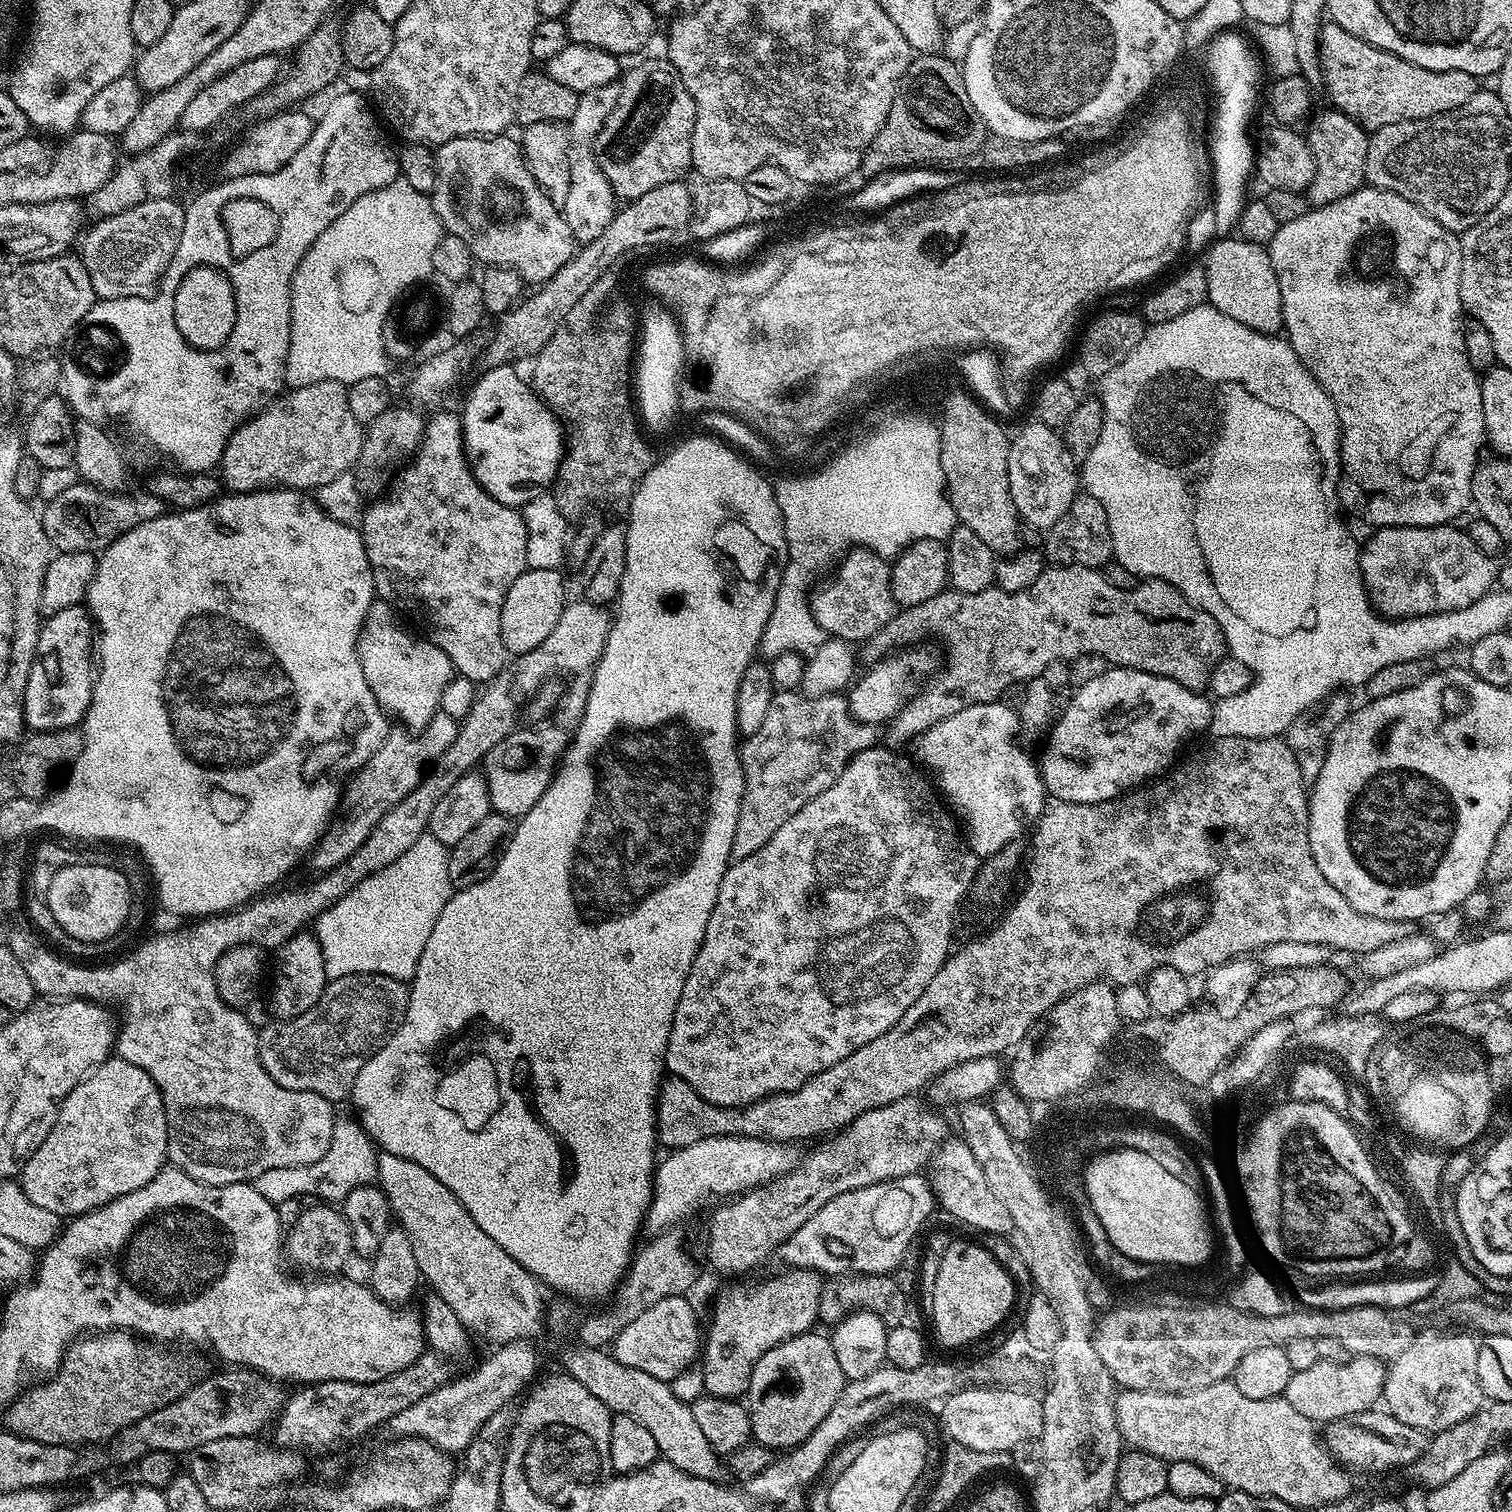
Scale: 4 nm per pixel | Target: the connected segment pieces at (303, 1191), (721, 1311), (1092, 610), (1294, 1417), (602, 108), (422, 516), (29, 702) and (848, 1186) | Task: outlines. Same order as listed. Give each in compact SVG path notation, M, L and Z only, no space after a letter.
M337 1115L330 1150L326 1150L326 1154L322 1154L318 1162L306 1166L286 1166L278 1170L266 1170L258 1174L254 1182L258 1194L262 1194L262 1198L266 1198L271 1204L277 1206L287 1200L312 1195L316 1195L315 1199L320 1202L327 1200L343 1202L346 1194L350 1194L350 1190L358 1190L358 1186L373 1183L376 1180L377 1149L359 1120L351 1115L348 1116Z
M810 1268L784 1270L781 1276L772 1276L749 1288L736 1284L726 1289L716 1300L712 1325L706 1328L706 1341L702 1346L705 1393L727 1400L743 1397L756 1360L762 1358L766 1350L817 1327L821 1294L821 1273Z
M1062 564L1059 566L1045 567L1044 573L1033 582L1032 585L1026 586L1025 589L1018 590L1014 593L1008 593L1006 590L993 586L986 590L978 590L978 594L966 594L965 592L948 591L939 592L934 598L930 598L927 602L918 602L918 606L910 606L909 608L900 608L896 615L890 618L890 622L886 622L886 626L882 626L882 630L878 630L878 634L874 634L870 641L873 657L880 658L885 654L891 653L893 650L899 650L905 646L919 644L925 638L924 636L937 636L941 640L943 651L948 654L948 665L943 665L942 670L937 671L936 675L924 685L923 689L918 691L895 716L892 717L887 725L888 736L893 740L891 743L904 744L915 741L926 730L930 730L930 726L934 726L938 722L942 722L946 718L950 718L954 714L958 714L958 710L966 710L966 706L974 706L975 704L990 704L999 701L1004 695L1004 691L1012 684L1024 684L1026 676L1020 672L1012 672L1012 664L1016 668L1036 668L1037 673L1044 673L1046 666L1050 666L1050 662L1055 660L1072 661L1078 655L1101 655L1102 658L1112 666L1117 668L1133 668L1134 670L1142 670L1149 672L1155 676L1162 678L1170 678L1174 682L1178 682L1187 688L1204 690L1208 688L1208 679L1212 676L1214 666L1218 666L1218 662L1226 654L1226 645L1224 635L1218 626L1218 622L1214 622L1214 618L1210 618L1210 614L1206 614L1206 610L1202 610L1197 604L1192 604L1181 594L1176 587L1165 580L1153 580L1151 578L1141 579L1130 590L1118 590L1118 586L1110 586L1110 582L1106 582L1103 571L1099 568L1087 568L1086 566L1078 566L1077 564Z
M1231 1379L1214 1382L1214 1386L1202 1386L1202 1390L1166 1394L1165 1392L1130 1392L1117 1395L1116 1421L1120 1439L1138 1452L1149 1452L1166 1462L1194 1462L1202 1470L1210 1470L1229 1489L1249 1492L1255 1496L1282 1498L1293 1509L1315 1510L1326 1502L1338 1502L1353 1495L1353 1473L1340 1464L1335 1455L1324 1447L1317 1425L1298 1414L1290 1402L1275 1396L1269 1400L1246 1398Z
M619 83L598 86L598 90L586 90L580 93L578 106L574 109L572 119L567 121L570 137L570 191L566 193L566 202L562 206L566 226L570 226L570 234L577 245L583 246L594 242L606 226L616 217L618 198L596 161L592 149L592 141L598 138L606 118L614 106L618 106Z
M437 411L427 417L424 425L424 436L416 448L415 455L407 461L406 467L399 473L398 478L391 481L386 495L369 503L372 504L369 508L367 505L363 509L358 531L366 546L366 558L372 567L377 597L385 604L391 604L397 613L403 614L405 612L410 619L417 620L424 627L423 635L444 651L446 658L450 658L453 669L459 675L473 682L487 682L501 672L510 656L502 642L502 602L506 598L506 590L510 590L510 586L514 586L514 578L521 576L528 568L526 562L526 538L528 537L526 522L517 509L498 502L474 478L472 467L468 465L468 457L464 454L464 425L461 417L457 413L455 416L452 412L444 411Z
M83 603L66 606L66 610L51 613L42 626L42 634L38 638L38 654L34 658L34 666L30 670L30 682L26 682L26 698L24 699L24 723L32 732L53 732L63 728L75 729L88 715L88 707L92 701L92 686L94 683L94 621L92 613Z
M920 1098L895 1100L880 1108L866 1110L839 1134L817 1143L820 1145L786 1174L716 1206L721 1208L713 1207L712 1217L708 1220L708 1233L704 1236L704 1256L709 1266L724 1276L748 1272L777 1252L796 1231L810 1222L810 1218L814 1218L814 1214L818 1214L818 1210L822 1210L822 1206L826 1206L826 1202L830 1202L830 1198L838 1198L838 1194L846 1194L846 1190L862 1190L862 1186L874 1186L878 1182L923 1173L923 1168L933 1163L946 1140L946 1134L944 1120L936 1113L939 1111L916 1099Z

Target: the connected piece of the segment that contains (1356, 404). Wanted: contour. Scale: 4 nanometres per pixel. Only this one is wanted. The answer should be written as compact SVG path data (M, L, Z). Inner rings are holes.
M1365 186L1359 188L1354 194L1350 194L1346 198L1338 198L1338 202L1330 202L1321 208L1312 208L1306 214L1302 214L1302 218L1298 218L1295 222L1286 222L1280 225L1280 229L1274 234L1272 243L1267 245L1268 256L1272 260L1274 266L1274 274L1278 278L1278 286L1282 294L1282 314L1284 315L1283 331L1286 333L1286 339L1292 345L1294 354L1298 354L1298 358L1306 366L1306 370L1310 370L1310 374L1314 374L1314 378L1318 378L1318 382L1326 390L1326 394L1334 402L1334 410L1338 414L1338 422L1340 423L1340 482L1338 485L1338 499L1345 509L1348 508L1356 516L1361 516L1366 523L1371 526L1379 526L1381 528L1429 528L1435 524L1447 524L1455 521L1455 516L1460 516L1464 512L1464 507L1472 504L1472 475L1478 463L1478 457L1481 455L1480 444L1485 443L1484 435L1484 415L1482 414L1482 390L1480 389L1480 376L1477 369L1470 366L1470 358L1466 358L1466 342L1464 341L1465 321L1460 321L1460 316L1465 315L1464 304L1460 300L1460 271L1462 270L1462 254L1460 253L1460 242L1457 233L1451 232L1449 228L1442 227L1434 218L1430 218L1418 206L1414 206L1414 202L1410 202L1406 198L1402 198L1393 192L1387 192L1381 188L1373 188Z

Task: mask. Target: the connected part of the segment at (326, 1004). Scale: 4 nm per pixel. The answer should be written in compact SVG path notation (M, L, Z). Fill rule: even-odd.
M377 972L329 980L322 998L306 1014L259 1029L260 1061L266 1074L286 1090L306 1090L333 1102L347 1101L358 1070L400 1029L408 1009L408 990L405 981Z

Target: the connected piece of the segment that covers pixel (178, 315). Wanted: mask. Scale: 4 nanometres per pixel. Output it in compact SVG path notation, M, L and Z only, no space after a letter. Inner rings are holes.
M208 270L190 272L182 282L174 282L174 293L170 296L170 302L174 306L173 321L176 323L176 330L179 331L181 341L190 345L190 352L199 352L200 355L215 355L220 348L226 344L226 334L232 324L232 298L226 282Z

